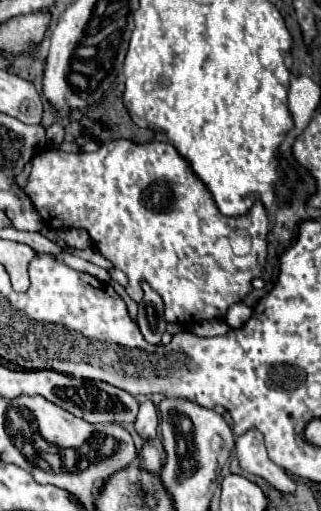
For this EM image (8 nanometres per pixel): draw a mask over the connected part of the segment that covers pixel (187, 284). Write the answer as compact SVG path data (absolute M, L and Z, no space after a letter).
M115 139L109 143L99 145L97 151L93 153L65 153L65 151L43 151L37 153L33 157L33 169L29 175L29 183L25 187L25 193L31 197L35 209L39 211L39 215L43 217L43 223L51 229L65 229L65 227L77 227L77 229L85 229L93 241L93 245L99 249L99 253L109 259L117 269L121 269L127 275L127 287L125 291L129 293L129 297L133 301L141 301L143 299L143 289L141 283L147 281L165 301L165 319L171 323L201 323L207 319L225 319L225 313L231 305L239 303L253 287L251 287L251 279L259 277L267 259L267 209L263 207L261 201L255 201L253 207L249 209L247 215L243 217L225 217L217 205L215 199L211 195L211 191L205 187L205 183L193 173L189 161L171 145L171 143L161 143L161 141L153 141L153 143L133 143L127 139Z

